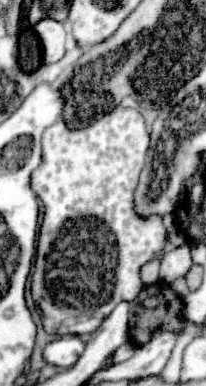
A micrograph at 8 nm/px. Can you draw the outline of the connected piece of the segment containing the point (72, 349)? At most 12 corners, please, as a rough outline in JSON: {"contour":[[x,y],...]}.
{"contour":[[64,336],[44,348],[48,364],[70,368],[84,352],[78,336]]}

